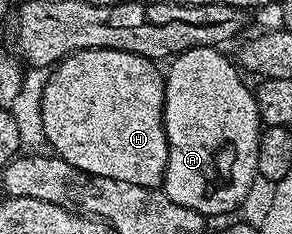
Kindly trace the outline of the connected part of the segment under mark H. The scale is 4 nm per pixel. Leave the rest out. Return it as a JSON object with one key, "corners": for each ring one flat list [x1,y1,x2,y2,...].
{"corners":[[90,49,89,51,73,51,64,56,59,63,51,68,48,80,44,83,44,96,40,99,40,127,44,130,44,139,49,143,51,150,70,165,82,169,98,177,114,177,114,181,126,181,130,185,159,188,164,182,166,161,168,160,168,142,164,128,164,80,162,71,156,68,157,64,146,57,138,57,134,53,126,53,118,49]]}

